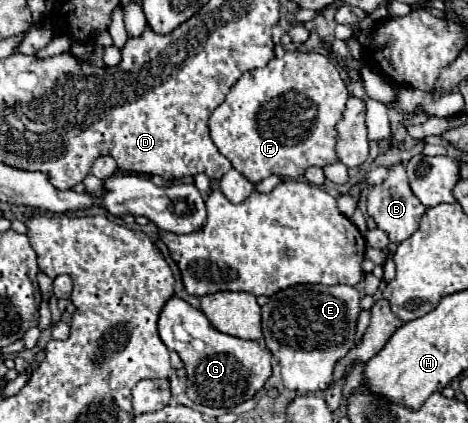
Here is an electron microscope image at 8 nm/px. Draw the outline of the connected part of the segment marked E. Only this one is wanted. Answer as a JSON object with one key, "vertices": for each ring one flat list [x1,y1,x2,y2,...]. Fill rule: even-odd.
{"vertices":[[302,284,276,292,270,296,268,304,262,306,262,330,268,350,282,366,282,384,296,394,318,394,332,384,332,372,340,358,348,354,354,346,356,320,360,314,360,294,352,286,322,286,322,284]]}

